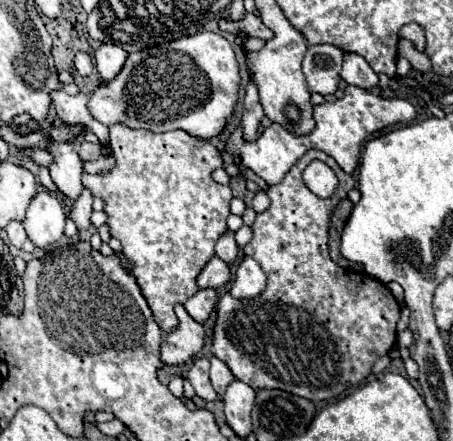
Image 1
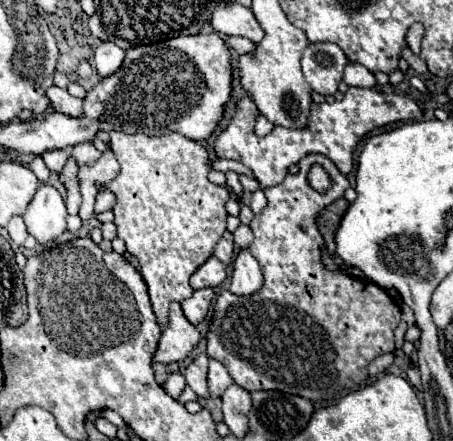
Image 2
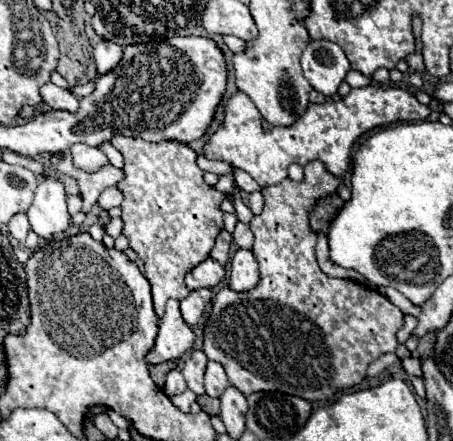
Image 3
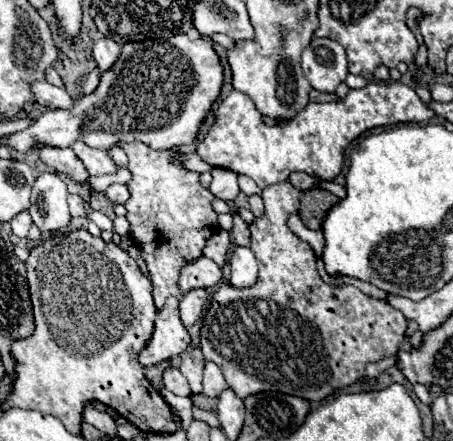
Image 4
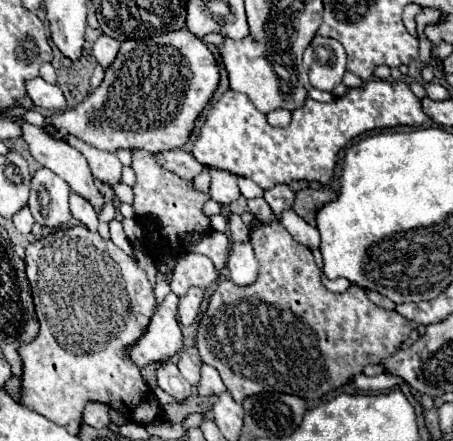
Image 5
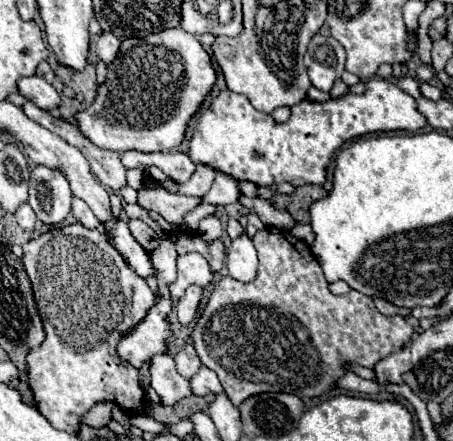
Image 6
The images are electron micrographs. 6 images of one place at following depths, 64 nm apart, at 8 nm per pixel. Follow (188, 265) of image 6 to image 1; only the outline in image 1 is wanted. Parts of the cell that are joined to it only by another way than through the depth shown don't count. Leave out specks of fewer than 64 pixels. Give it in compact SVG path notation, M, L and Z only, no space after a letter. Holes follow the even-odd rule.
M214 256L214 258L202 268L202 272L198 274L196 284L198 284L198 288L220 288L220 286L224 286L228 280L230 280L230 270L228 270L228 266L226 266L218 256Z

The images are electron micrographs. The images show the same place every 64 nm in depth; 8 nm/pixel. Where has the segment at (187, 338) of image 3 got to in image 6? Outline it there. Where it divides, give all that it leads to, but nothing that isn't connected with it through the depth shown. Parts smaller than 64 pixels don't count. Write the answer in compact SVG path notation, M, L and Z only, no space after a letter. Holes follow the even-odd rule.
M160 280L158 284L160 284L162 300L148 310L144 320L140 320L134 328L122 334L116 346L116 354L134 368L140 368L156 352L168 352L170 330L168 330L166 314L170 312L172 304L170 304L166 280Z

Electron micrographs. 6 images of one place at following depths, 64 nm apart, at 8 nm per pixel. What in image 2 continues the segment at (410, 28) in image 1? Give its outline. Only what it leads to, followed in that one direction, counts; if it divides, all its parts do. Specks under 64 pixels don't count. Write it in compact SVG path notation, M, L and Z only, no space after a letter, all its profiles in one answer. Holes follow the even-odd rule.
M420 22L412 24L410 30L408 30L406 40L408 40L408 46L410 46L410 50L412 50L414 54L420 54L420 40L422 40L422 36L424 36L424 26L422 26Z

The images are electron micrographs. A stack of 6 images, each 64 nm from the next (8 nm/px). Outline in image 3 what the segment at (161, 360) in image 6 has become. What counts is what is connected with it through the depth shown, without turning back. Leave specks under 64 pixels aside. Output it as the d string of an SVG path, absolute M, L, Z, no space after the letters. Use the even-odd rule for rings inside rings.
M174 368L166 374L166 388L164 390L176 390L176 392L184 392L188 386L186 386L186 380L184 376Z

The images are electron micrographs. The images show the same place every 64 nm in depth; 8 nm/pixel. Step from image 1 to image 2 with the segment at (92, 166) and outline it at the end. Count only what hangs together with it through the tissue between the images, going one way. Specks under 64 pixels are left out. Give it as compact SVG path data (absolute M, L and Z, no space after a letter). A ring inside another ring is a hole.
M104 152L94 166L84 166L78 170L78 184L82 192L82 206L78 214L82 218L82 224L86 224L94 212L94 200L100 192L100 186L112 182L118 174L120 174L120 164L112 152Z

